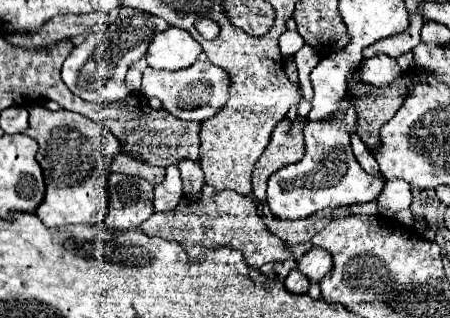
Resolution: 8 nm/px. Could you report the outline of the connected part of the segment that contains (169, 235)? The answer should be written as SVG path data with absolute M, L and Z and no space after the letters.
M209 185L203 187L201 195L183 195L175 209L153 213L153 217L149 217L149 221L141 223L139 227L149 237L163 237L167 241L183 243L193 257L197 257L201 249L229 245L245 255L249 267L257 269L269 261L285 261L293 255L287 243L267 229L253 197L241 195L237 191L215 191Z

